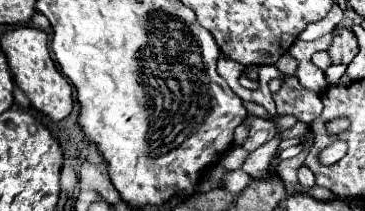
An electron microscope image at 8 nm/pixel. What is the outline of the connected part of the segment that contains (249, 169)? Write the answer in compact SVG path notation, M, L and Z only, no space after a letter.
M275 136L273 140L265 142L265 144L259 146L257 150L249 152L249 156L245 158L241 170L247 172L249 176L257 176L257 172L259 172L259 176L261 176L261 174L265 176L265 172L271 172L269 166L271 166L271 162L273 162L275 154L277 154L277 146L279 146L279 142L281 142L281 140Z

